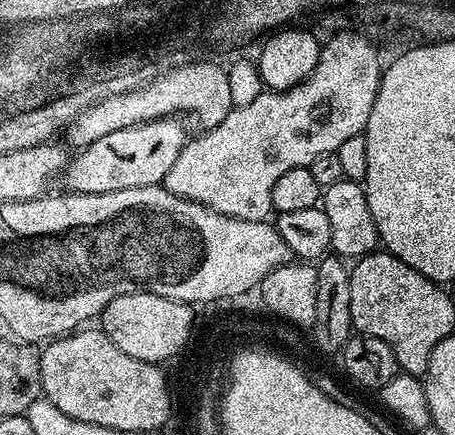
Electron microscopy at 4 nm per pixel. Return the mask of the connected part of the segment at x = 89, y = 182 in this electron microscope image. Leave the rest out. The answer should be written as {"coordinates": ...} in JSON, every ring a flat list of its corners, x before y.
{"coordinates":[[161,117,158,121,111,131,84,146,67,166,68,188,74,193,106,193,162,184,187,140,179,122,177,117]]}

